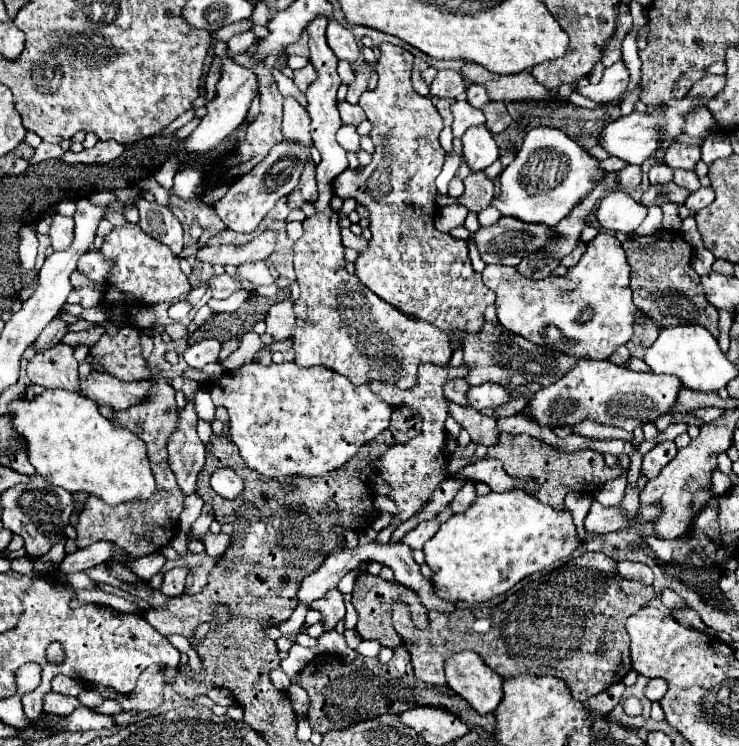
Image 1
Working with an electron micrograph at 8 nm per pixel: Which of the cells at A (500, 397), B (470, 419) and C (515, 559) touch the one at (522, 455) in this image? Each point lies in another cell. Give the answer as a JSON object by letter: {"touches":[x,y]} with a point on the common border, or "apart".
{"A":"apart","B":{"touches":[497,441]},"C":{"touches":[544,502]}}

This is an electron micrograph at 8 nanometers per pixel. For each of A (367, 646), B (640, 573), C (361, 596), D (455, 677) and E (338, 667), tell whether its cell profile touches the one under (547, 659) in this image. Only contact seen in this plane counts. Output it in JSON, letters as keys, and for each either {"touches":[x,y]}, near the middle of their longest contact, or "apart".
{"A":"apart","B":{"touches":[629,579]},"C":{"touches":[391,618]},"D":{"touches":[478,655]},"E":{"touches":[414,672]}}

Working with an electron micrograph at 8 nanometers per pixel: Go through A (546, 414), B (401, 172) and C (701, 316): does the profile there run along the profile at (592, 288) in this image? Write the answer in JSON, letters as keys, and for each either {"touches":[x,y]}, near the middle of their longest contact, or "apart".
{"A":{"touches":[593,359]},"B":{"touches":[489,288]},"C":{"touches":[629,276]}}

